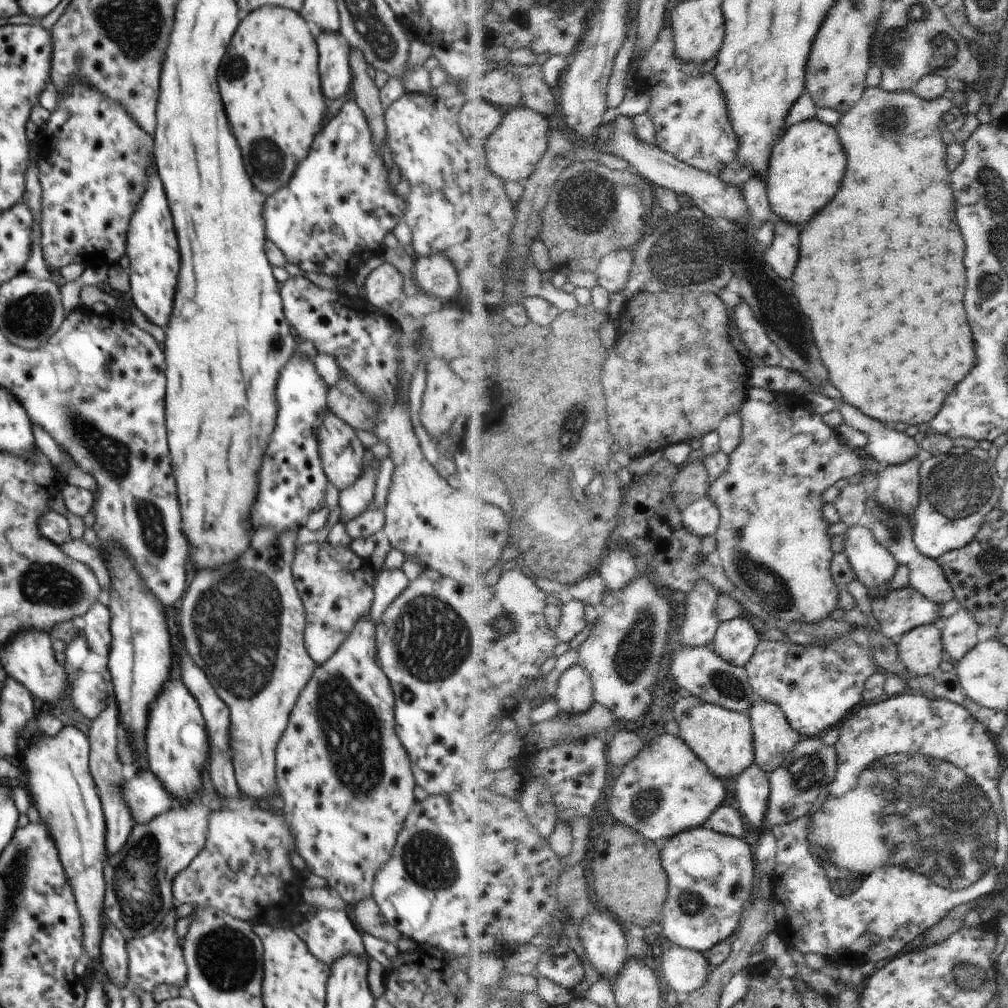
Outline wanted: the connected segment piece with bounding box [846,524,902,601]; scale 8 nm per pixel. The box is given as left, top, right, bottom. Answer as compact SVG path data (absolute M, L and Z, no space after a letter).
M864 524L854 525L849 532L846 552L872 600L893 594L891 583L897 578L902 564L894 552L878 540L875 530Z

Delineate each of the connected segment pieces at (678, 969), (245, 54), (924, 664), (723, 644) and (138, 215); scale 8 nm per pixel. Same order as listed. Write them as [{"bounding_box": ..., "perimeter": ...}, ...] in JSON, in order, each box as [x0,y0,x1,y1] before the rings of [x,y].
[{"bounding_box":[663,946,714,997],"perimeter":[[[674,946],[665,955],[663,974],[672,990],[684,997],[704,988],[714,968],[705,952]]]},{"bounding_box":[218,5,329,198],"perimeter":[[[264,5],[240,21],[226,52],[226,60],[220,64],[218,84],[230,128],[242,148],[242,158],[250,180],[266,198],[286,186],[298,165],[311,151],[316,135],[326,124],[329,102],[324,100],[322,94],[318,63],[317,44],[307,20],[292,9]]]},{"bounding_box":[899,623,942,675],"perimeter":[[[934,623],[920,625],[914,628],[904,636],[899,644],[899,655],[901,656],[902,664],[906,664],[912,674],[931,675],[939,668],[942,662],[942,641],[940,636],[940,628],[936,628]]]},{"bounding_box":[712,616,760,667],"perimeter":[[[740,616],[721,624],[712,647],[732,664],[747,667],[760,644],[760,632],[754,628],[748,616]]]},{"bounding_box":[125,168,180,328],"perimeter":[[[156,168],[151,169],[148,176],[146,192],[135,205],[127,232],[125,254],[130,258],[128,296],[152,324],[164,328],[170,320],[174,306],[174,292],[180,272],[180,252],[178,252],[178,240],[176,240],[172,216],[168,210],[168,202],[164,202],[164,190],[156,174]]]}]

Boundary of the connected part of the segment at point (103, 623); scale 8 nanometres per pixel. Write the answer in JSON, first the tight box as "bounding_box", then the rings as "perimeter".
{"bounding_box":[79,601,112,658],"perimeter":[[[96,601],[79,620],[89,650],[102,658],[106,658],[110,652],[112,640],[110,621],[109,608],[99,601]]]}

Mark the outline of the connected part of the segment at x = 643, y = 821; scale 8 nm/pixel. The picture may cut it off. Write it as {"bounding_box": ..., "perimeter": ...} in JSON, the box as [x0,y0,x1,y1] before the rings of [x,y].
{"bounding_box":[611,734,728,842],"perimeter":[[[664,734],[664,736],[654,738],[651,742],[648,742],[643,751],[624,768],[613,790],[611,813],[614,816],[614,823],[624,823],[632,827],[636,832],[643,834],[646,838],[653,841],[656,840],[656,842],[662,840],[662,838],[666,838],[669,841],[671,838],[677,837],[681,832],[704,826],[710,820],[710,817],[726,802],[726,796],[728,796],[728,788],[726,788],[724,780],[713,773],[713,770],[706,764],[706,761],[702,760],[697,755],[697,752],[694,752],[694,749],[686,742],[686,739],[682,736],[674,736],[674,734]]]}

